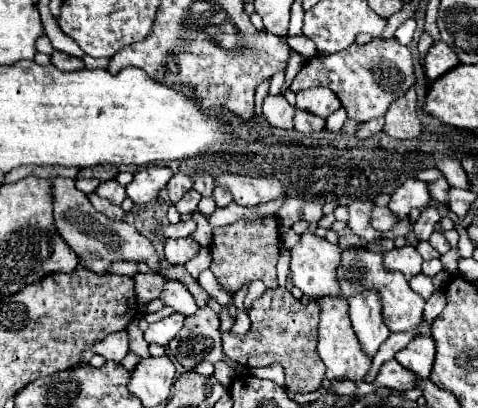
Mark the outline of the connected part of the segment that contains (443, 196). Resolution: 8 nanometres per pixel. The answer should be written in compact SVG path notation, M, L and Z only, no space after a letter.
M446 178L430 182L430 194L434 196L434 202L438 204L448 206L448 190L450 190L450 184L446 182Z

